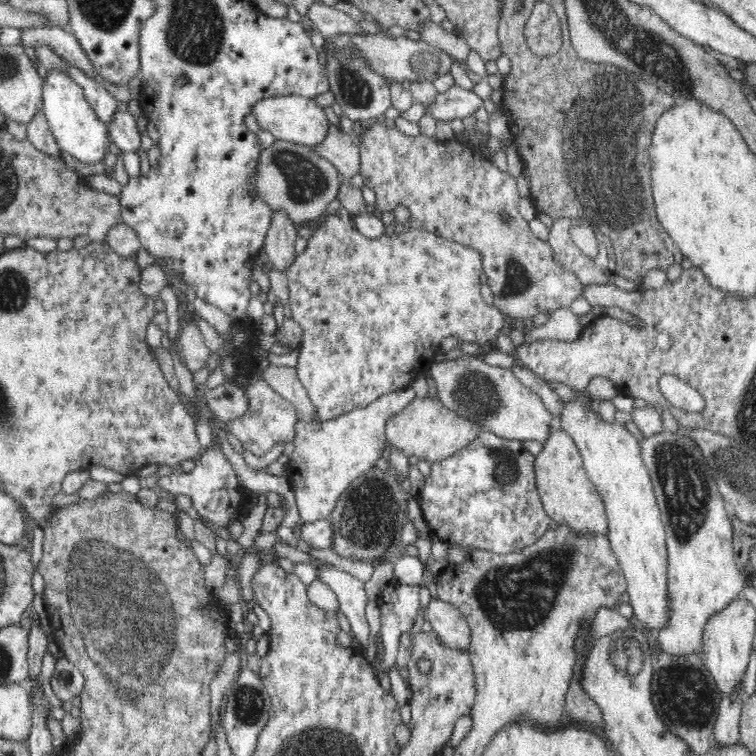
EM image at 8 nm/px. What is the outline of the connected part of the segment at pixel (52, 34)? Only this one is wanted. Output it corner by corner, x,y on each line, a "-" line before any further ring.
24,28
21,31
22,38
20,40
26,48
49,46
56,52
56,57
66,61
66,64
86,73
98,74
79,46
78,39
74,38
69,28

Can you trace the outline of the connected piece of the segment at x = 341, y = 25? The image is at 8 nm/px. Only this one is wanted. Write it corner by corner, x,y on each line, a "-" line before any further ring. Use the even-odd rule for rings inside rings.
314,2
308,8
307,16
314,23
315,29
322,33
325,40
338,34
366,34
360,29
349,15
336,10
334,7
326,6
322,2

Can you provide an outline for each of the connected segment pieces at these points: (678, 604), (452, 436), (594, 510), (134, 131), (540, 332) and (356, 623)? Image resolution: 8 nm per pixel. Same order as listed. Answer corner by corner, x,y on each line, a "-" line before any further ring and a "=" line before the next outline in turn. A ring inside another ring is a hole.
680,432
659,433
644,437
638,443
639,452
643,458
646,470
650,473
654,494
661,511
661,518
665,526
668,550
668,586
671,605
671,618
668,625
662,628
657,643
660,651
670,655
691,655
700,650
703,626
710,620
710,615
718,614
734,598
742,595
743,587
750,579
735,560
733,548
733,531
730,516
726,513
724,500
718,491
716,480
707,460
702,455
694,438
=
415,397
404,410
386,420
385,428
387,442
391,448
402,450
405,456
416,456
430,464
444,460
456,453
457,450
468,446
483,431
477,422
463,420
459,414
443,408
437,398
=
557,425
549,428
542,450
533,458
533,468
540,501
542,501
544,511
552,519
552,524
566,523
579,535
608,536
608,518
602,498
584,468
579,448
566,431
=
117,111
108,126
114,144
124,153
137,152
141,146
141,134
134,116
128,111
=
562,307
562,310
555,310
549,313
548,320
544,326
536,330
524,331
524,342
528,344
540,339
552,337
561,340
576,340
583,331
584,326
580,323
578,315
570,310
570,307
=
326,562
317,570
317,576
336,593
339,610
350,621
352,632
358,642
362,646
368,645
371,628
365,616
368,597
364,582

